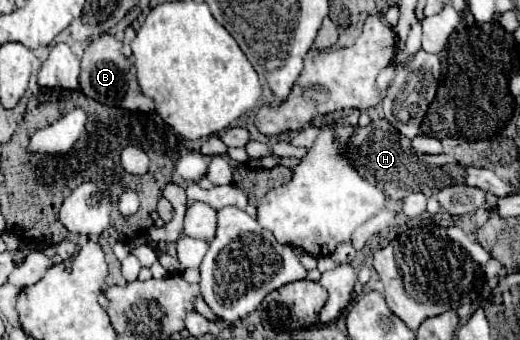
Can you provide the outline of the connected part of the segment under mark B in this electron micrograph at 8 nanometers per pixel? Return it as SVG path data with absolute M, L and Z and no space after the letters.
M103 34L101 38L93 40L83 58L81 58L81 76L79 76L79 86L81 92L85 92L85 96L107 104L107 106L119 106L119 108L127 108L133 112L153 112L153 100L147 98L139 86L137 86L137 78L135 78L135 66L131 64L131 60L127 60L121 52L121 42L115 40L111 34Z

